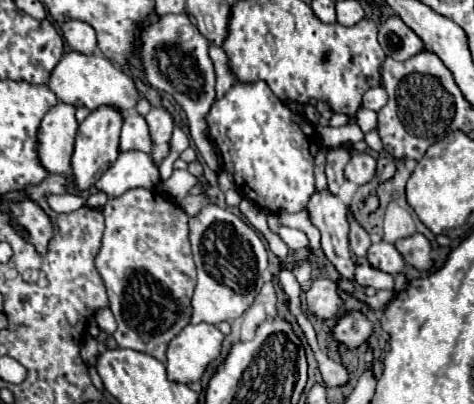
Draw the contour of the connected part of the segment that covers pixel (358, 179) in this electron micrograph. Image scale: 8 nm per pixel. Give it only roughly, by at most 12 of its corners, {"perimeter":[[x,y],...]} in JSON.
{"perimeter":[[351,153],[345,179],[365,185],[375,177],[371,155]]}

